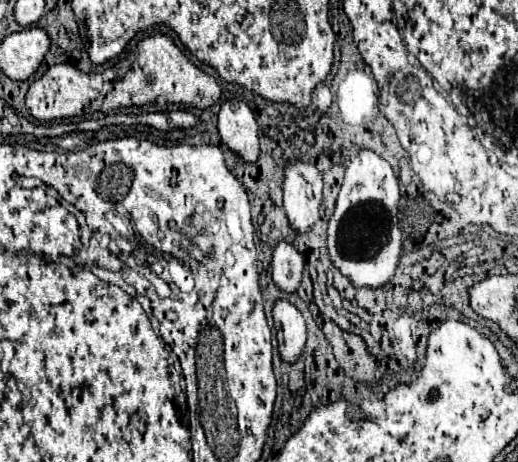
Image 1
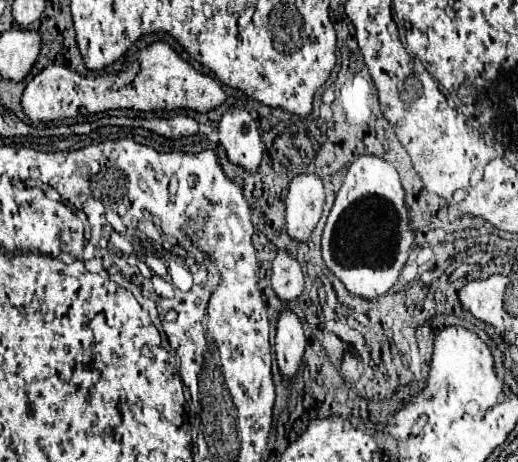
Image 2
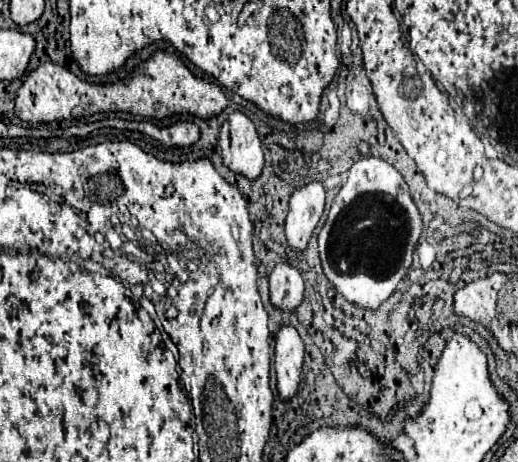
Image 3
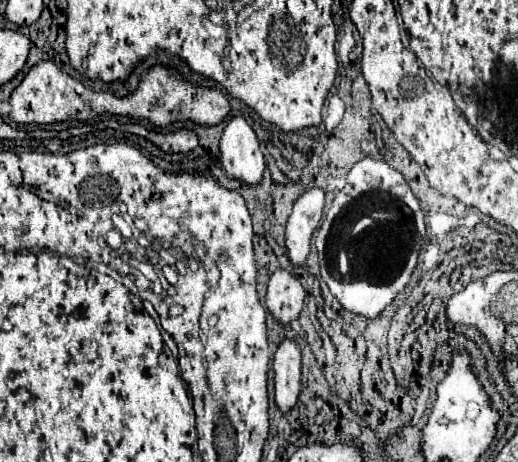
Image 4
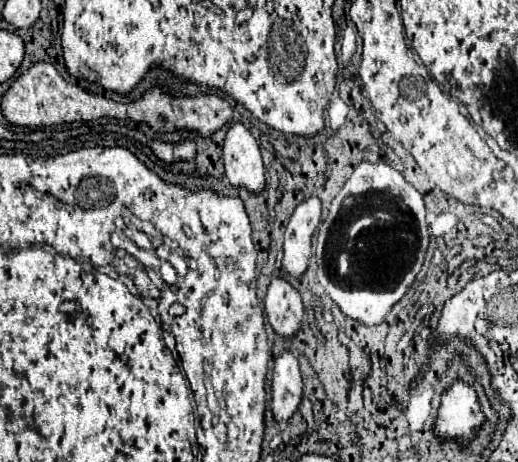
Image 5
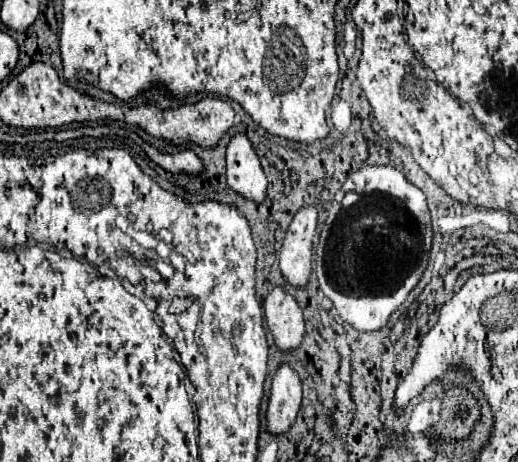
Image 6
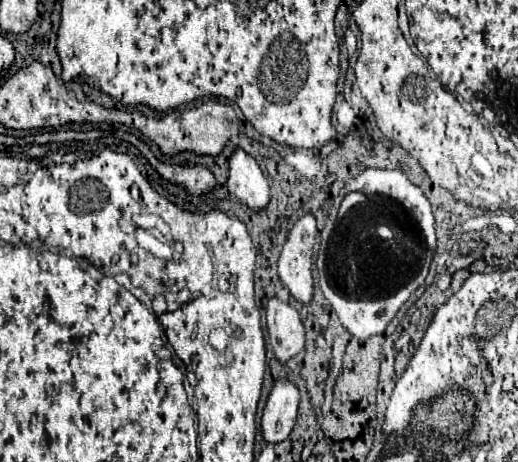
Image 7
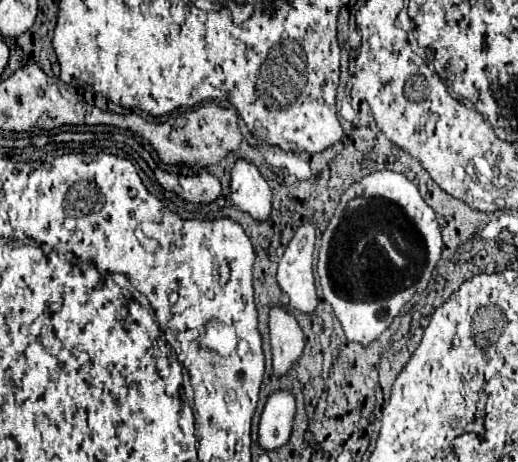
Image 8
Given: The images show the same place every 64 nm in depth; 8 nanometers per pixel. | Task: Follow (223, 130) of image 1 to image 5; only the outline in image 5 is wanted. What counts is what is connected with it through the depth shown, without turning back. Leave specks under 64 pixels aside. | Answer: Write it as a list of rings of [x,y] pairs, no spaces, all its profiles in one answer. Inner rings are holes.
[[[234,122],[230,126],[224,140],[222,160],[230,184],[244,186],[250,192],[260,192],[264,188],[266,180],[260,146],[242,122]]]

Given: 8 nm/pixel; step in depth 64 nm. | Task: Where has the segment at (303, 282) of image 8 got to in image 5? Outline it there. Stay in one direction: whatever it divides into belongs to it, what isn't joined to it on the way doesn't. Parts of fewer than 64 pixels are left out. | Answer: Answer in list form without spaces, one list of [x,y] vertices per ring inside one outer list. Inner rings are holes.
[[[308,196],[294,208],[294,214],[290,216],[290,222],[284,234],[282,266],[292,276],[302,276],[308,266],[312,234],[320,222],[320,212],[322,212],[320,198]]]

